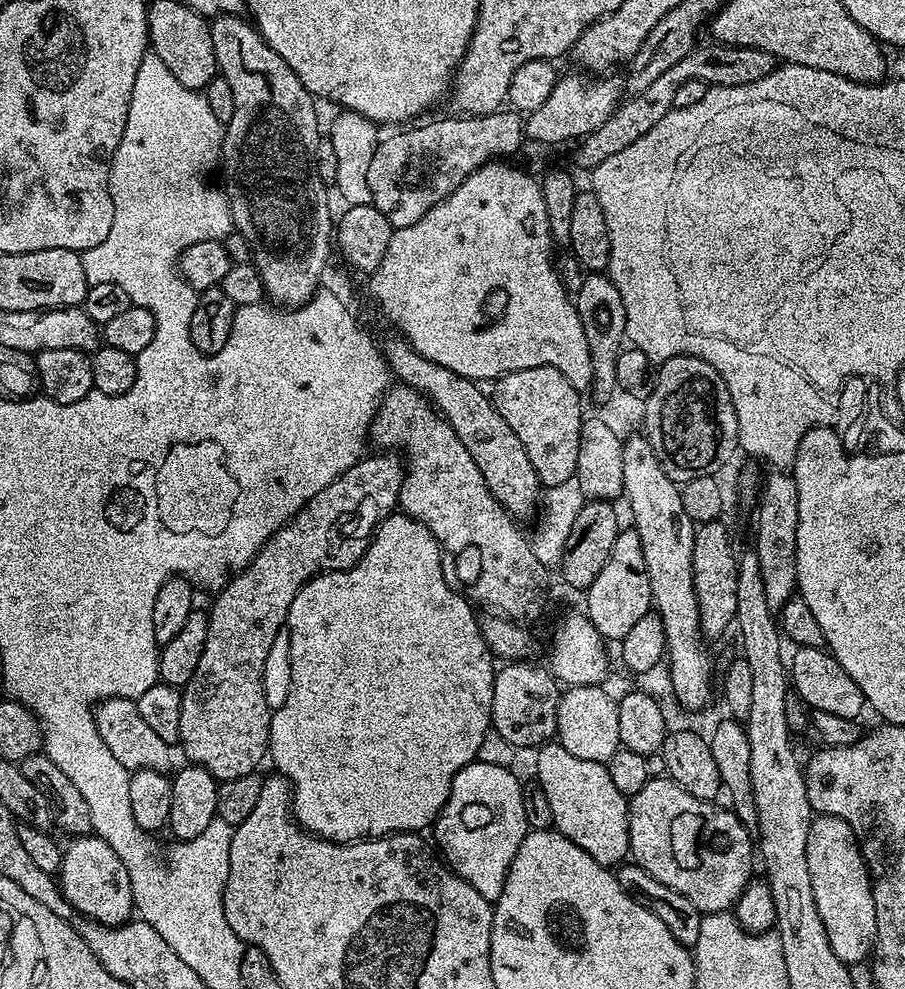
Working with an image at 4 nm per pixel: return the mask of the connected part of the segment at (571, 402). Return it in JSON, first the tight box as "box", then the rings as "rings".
{"box":[494,366,586,489],"rings":[[[534,366],[517,372],[507,372],[495,381],[494,403],[498,414],[506,418],[510,430],[518,434],[518,442],[526,446],[530,462],[540,476],[545,489],[573,479],[578,466],[580,427],[586,416],[580,413],[581,393],[558,370],[550,366]]]}

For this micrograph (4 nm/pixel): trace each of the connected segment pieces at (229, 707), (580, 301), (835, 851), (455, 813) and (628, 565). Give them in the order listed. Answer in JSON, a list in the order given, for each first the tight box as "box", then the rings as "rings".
[{"box":[179,454,404,782],"rings":[[[396,454],[365,455],[350,470],[343,472],[326,490],[318,490],[302,510],[283,524],[258,550],[256,557],[237,576],[233,576],[215,593],[216,601],[208,612],[208,633],[202,659],[180,693],[182,719],[179,747],[184,748],[191,763],[210,770],[218,782],[242,778],[257,771],[268,756],[268,739],[273,709],[268,708],[268,692],[264,689],[264,671],[268,655],[276,644],[276,635],[285,631],[288,611],[302,586],[322,572],[341,572],[364,557],[376,525],[399,505],[404,481],[404,460]]]},{"box":[574,273,626,400],"rings":[[[587,273],[585,277],[574,294],[574,303],[582,318],[586,344],[590,348],[592,390],[603,400],[617,389],[616,364],[626,340],[626,306],[622,306],[621,294],[605,273]]]},{"box":[806,815,876,966],"rings":[[[817,815],[810,826],[810,838],[806,838],[806,862],[810,866],[810,883],[814,886],[814,906],[818,906],[822,926],[826,926],[830,950],[849,966],[867,961],[876,943],[874,894],[872,877],[864,865],[854,830],[842,818]]]},{"box":[434,760,530,902],"rings":[[[473,760],[462,770],[458,770],[450,786],[450,794],[442,806],[440,815],[434,821],[437,844],[435,847],[444,863],[466,882],[470,882],[470,886],[474,886],[474,890],[478,890],[478,894],[482,894],[482,898],[490,902],[500,897],[510,862],[518,846],[522,846],[524,835],[530,830],[526,822],[526,809],[522,806],[524,786],[521,777],[516,777],[512,771],[511,767],[490,766],[490,762]]]},{"box":[586,530,653,642],"rings":[[[622,530],[618,538],[614,538],[610,558],[606,558],[606,566],[602,566],[598,578],[594,578],[592,585],[587,588],[586,596],[588,596],[586,614],[590,622],[594,622],[598,634],[608,642],[624,640],[637,621],[641,621],[653,607],[650,578],[646,574],[646,562],[640,539],[634,530]]]}]

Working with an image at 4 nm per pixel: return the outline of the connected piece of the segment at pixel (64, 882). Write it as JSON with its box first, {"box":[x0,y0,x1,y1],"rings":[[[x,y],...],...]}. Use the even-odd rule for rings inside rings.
{"box":[58,834,133,924],"rings":[[[95,834],[78,836],[67,841],[60,863],[58,883],[60,893],[77,913],[97,920],[100,924],[126,924],[133,915],[130,874],[122,866],[122,858]]]}

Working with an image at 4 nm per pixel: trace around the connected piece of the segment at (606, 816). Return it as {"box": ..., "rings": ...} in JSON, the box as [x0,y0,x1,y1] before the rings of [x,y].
{"box":[534,742,629,866],"rings":[[[549,742],[535,753],[534,778],[542,786],[550,802],[550,814],[555,831],[561,832],[574,846],[582,846],[594,862],[619,866],[629,855],[629,797],[614,786],[607,763],[576,758],[559,742]]]}

